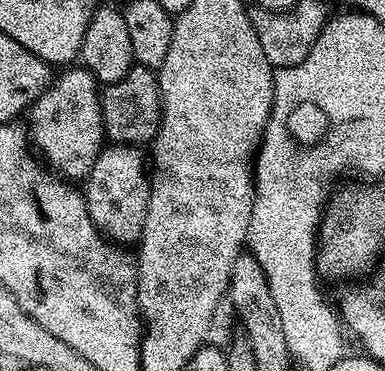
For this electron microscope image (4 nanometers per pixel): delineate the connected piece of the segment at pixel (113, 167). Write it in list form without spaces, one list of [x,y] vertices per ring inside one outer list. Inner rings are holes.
[[[107,144],[96,159],[92,171],[84,179],[84,196],[92,223],[102,232],[107,241],[123,247],[130,247],[141,241],[144,219],[148,215],[150,179],[147,170],[142,170],[142,152],[141,148],[133,145]]]

